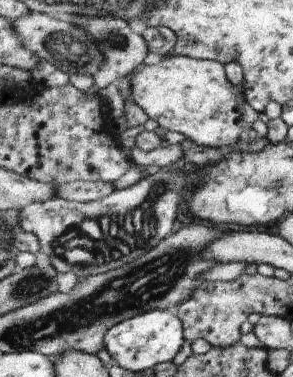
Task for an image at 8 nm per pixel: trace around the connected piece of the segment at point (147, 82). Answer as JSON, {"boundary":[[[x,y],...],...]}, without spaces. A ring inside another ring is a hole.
{"boundary":[[[171,54],[159,63],[145,65],[130,77],[135,105],[167,130],[185,133],[203,147],[233,147],[245,133],[246,90],[231,83],[227,66],[217,60],[200,60]]]}

